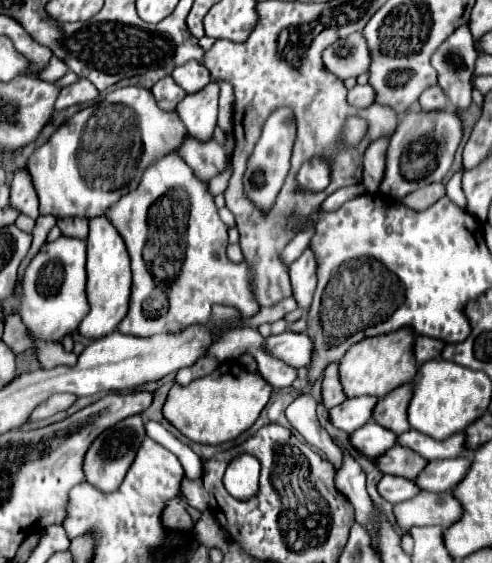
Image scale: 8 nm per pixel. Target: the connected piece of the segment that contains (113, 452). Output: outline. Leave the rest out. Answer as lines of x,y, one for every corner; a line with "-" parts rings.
136,414
136,416
130,416
130,418
122,420
120,424
112,426
112,428
108,428
106,432
102,432
94,440
94,444
90,446
90,450
86,454
86,460
84,460
86,480
90,484
94,484
96,488
100,488
102,492
114,492
122,484
122,480
124,480
130,464
134,462
134,456
136,456
138,448
142,446
142,440
146,438
144,424
146,424
144,418
140,414

